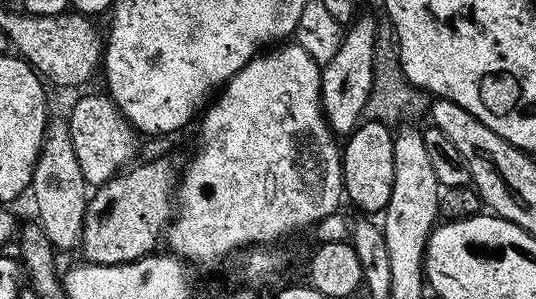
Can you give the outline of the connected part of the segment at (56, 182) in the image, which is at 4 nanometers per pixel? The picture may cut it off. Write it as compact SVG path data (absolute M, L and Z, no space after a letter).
M51 120L44 131L43 144L40 146L32 174L31 195L38 211L38 221L53 247L58 251L74 246L77 248L83 238L88 184L82 177L82 171L74 154L67 120Z

